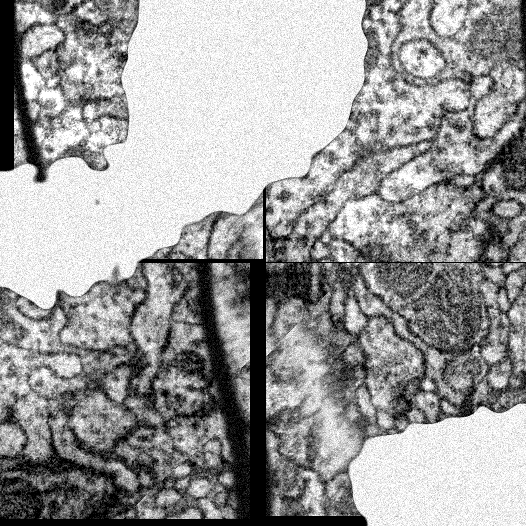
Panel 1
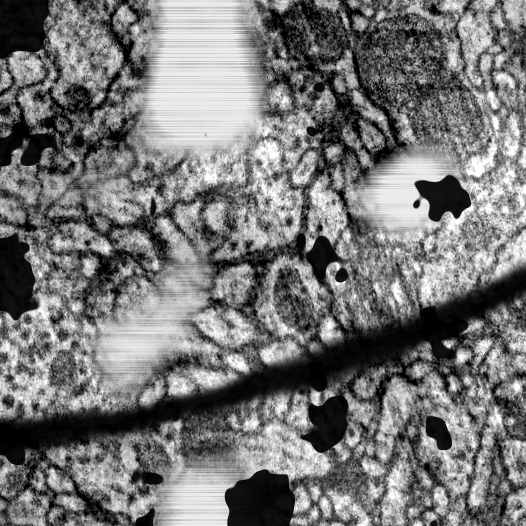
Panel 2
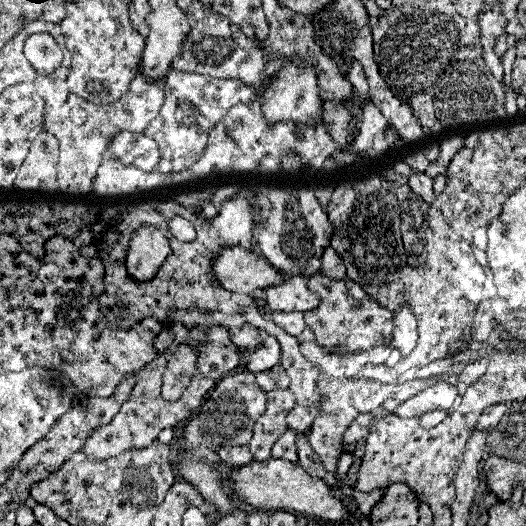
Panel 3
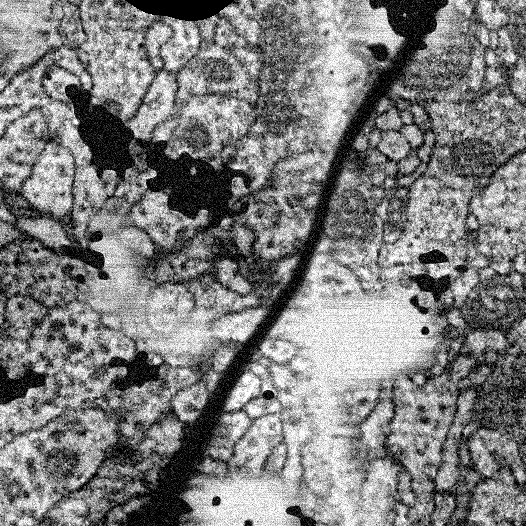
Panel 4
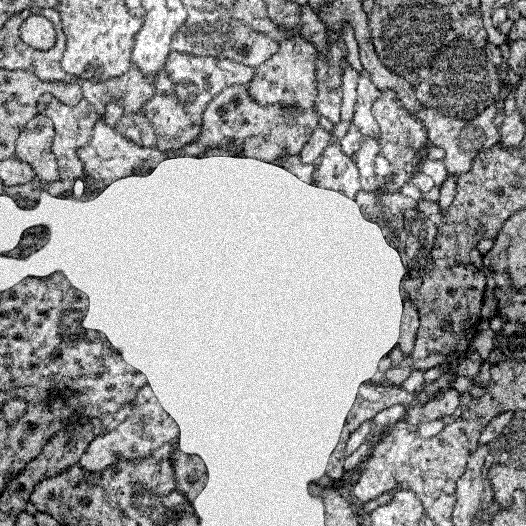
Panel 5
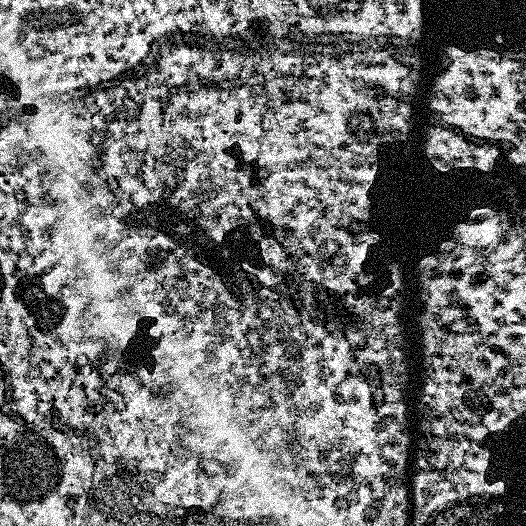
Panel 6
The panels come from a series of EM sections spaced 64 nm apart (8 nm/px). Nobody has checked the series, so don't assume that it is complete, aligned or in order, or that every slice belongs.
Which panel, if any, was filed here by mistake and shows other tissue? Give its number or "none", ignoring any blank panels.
6

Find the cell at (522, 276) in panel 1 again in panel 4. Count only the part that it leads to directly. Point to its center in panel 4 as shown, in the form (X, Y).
(490, 14)

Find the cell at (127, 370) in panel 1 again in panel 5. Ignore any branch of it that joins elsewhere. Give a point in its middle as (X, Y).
(113, 113)

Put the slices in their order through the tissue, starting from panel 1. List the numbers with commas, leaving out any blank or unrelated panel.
1, 5, 3, 2, 4

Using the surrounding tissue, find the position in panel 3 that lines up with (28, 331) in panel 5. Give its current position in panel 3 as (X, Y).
(23, 307)

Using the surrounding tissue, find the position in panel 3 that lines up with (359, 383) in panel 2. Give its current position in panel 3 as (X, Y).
(349, 426)

